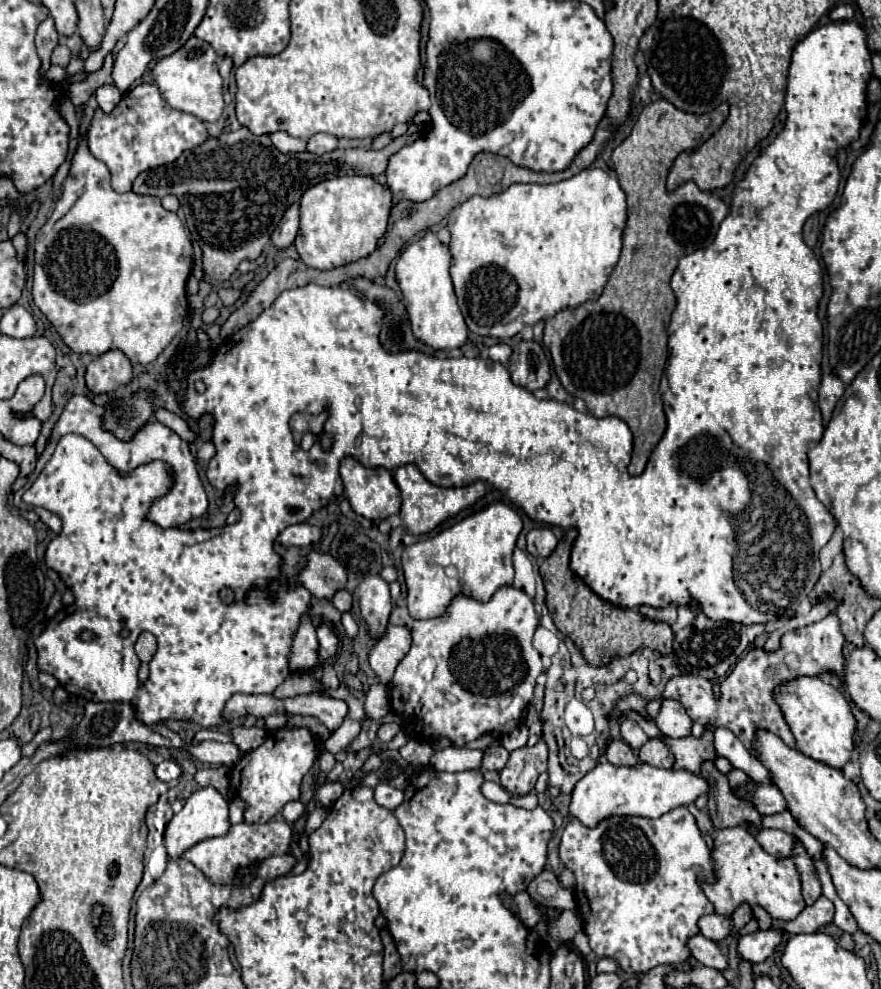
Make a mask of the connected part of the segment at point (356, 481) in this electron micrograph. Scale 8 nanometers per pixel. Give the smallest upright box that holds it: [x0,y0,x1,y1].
[341,457,401,521]

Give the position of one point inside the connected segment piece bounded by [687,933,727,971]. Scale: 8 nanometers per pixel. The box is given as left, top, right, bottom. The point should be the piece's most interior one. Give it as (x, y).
(704, 950)

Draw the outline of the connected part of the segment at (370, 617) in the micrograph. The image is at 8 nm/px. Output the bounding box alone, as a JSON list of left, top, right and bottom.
[359,575,393,637]

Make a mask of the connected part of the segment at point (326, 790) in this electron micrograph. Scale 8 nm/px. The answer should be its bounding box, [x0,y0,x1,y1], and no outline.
[317,781,347,805]

